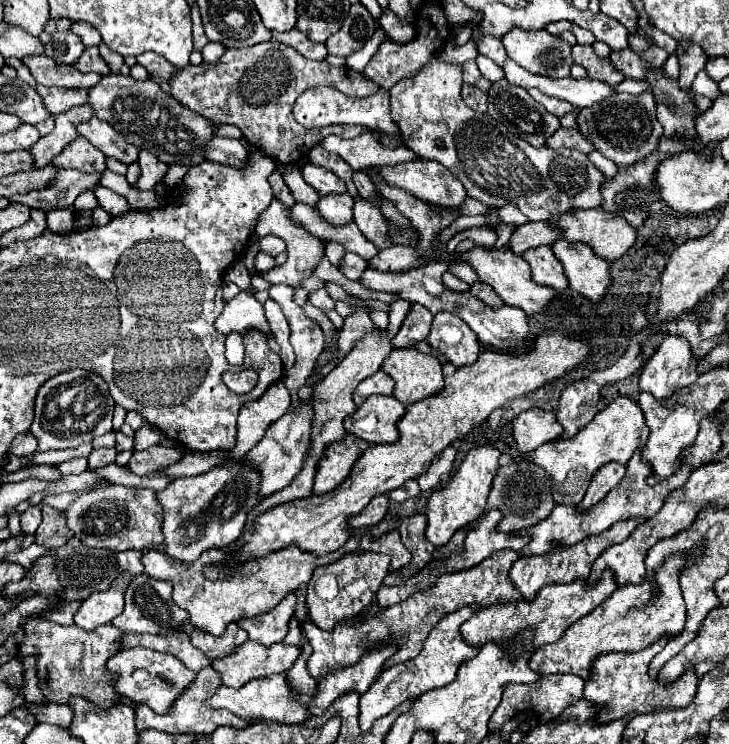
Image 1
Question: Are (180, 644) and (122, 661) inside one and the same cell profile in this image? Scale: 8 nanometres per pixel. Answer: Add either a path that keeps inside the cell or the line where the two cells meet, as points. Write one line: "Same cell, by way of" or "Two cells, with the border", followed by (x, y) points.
Two cells, with the border (120, 649), (143, 647), (162, 652), (163, 654), (172, 654), (179, 658), (189, 670), (197, 673)

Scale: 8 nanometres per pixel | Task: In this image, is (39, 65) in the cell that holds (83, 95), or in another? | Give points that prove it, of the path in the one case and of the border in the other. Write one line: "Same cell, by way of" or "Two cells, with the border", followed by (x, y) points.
Two cells, with the border (38, 83), (48, 87), (58, 86), (67, 88), (89, 89)

